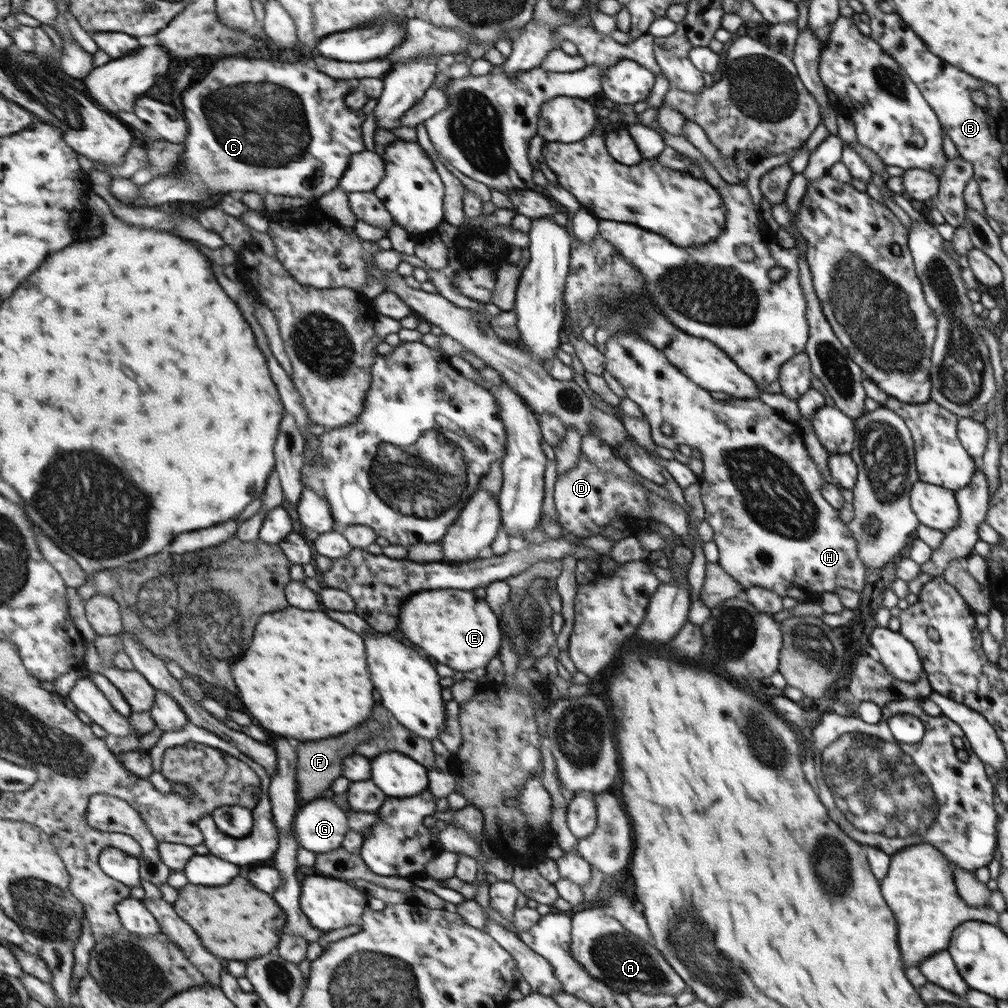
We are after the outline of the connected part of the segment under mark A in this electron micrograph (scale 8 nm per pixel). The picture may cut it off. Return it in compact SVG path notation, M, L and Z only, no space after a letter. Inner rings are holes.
M595 906L570 913L570 917L573 958L581 963L590 975L605 983L605 986L618 990L619 993L636 990L648 995L670 994L675 997L685 990L687 984L668 965L660 951L625 930L625 926L616 918Z

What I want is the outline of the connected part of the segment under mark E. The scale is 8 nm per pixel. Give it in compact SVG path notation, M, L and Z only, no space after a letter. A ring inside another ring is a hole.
M429 590L411 596L401 610L401 630L429 656L461 672L482 672L499 648L499 622L489 606L469 590Z

